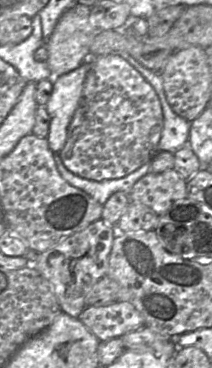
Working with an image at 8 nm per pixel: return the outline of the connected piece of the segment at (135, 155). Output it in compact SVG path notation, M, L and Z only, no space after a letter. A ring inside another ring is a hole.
M117 54L92 56L89 58L89 61L90 70L84 82L81 100L69 125L65 145L58 154L64 166L69 171L82 178L95 181L123 178L140 168L145 163L151 163L152 158L158 152L157 146L160 141L163 128L163 112L161 103L151 84L122 56Z

